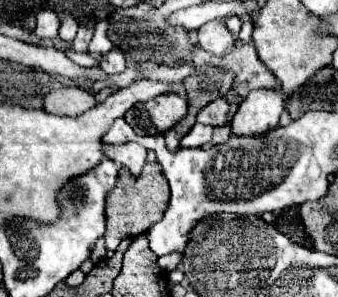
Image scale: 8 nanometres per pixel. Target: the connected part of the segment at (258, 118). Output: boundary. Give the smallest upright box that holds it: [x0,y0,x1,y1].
[231,89,285,135]

